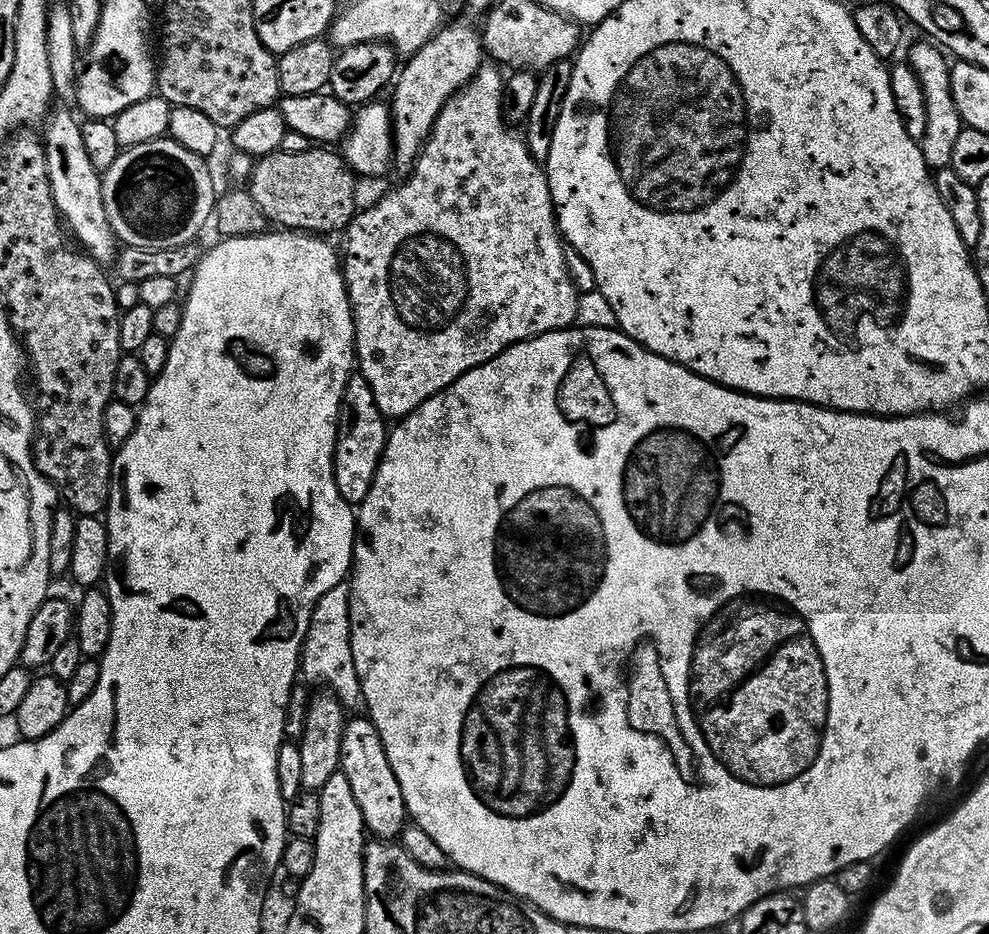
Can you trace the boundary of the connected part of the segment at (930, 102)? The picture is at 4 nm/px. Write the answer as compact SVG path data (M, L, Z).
M935 43L932 44L913 46L912 68L916 71L917 78L920 79L921 90L924 91L924 140L922 136L924 157L929 168L939 170L951 165L954 146L958 143L958 134L962 134L966 125L959 114L958 106L955 105L954 94L952 93L953 65L950 63L945 49Z

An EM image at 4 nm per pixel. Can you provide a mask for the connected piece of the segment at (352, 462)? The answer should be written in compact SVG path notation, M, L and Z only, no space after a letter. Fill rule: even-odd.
M359 374L349 376L340 407L340 425L334 456L336 485L348 504L359 506L363 504L366 494L370 494L370 486L376 477L380 459L384 457L389 435L389 425L378 410L378 402L374 398L374 390L370 390L370 382L366 382L366 378Z

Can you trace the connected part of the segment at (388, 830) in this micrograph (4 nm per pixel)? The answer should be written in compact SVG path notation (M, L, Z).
M370 718L363 719L349 719L344 725L340 767L354 790L354 802L358 802L362 810L365 829L371 835L373 832L377 841L392 842L404 831L410 820L406 798L402 798L398 774L394 774L394 766L390 766L390 758L386 758L386 746L382 746L382 738L374 722Z

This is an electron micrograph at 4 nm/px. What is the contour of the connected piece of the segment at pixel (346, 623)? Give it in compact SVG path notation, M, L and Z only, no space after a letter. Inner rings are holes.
M342 583L334 586L334 590L330 590L319 600L312 611L312 621L302 649L303 679L314 680L318 684L324 684L320 686L327 686L348 710L364 704L358 670L354 666L352 623L350 622L351 597L351 587L347 583Z

